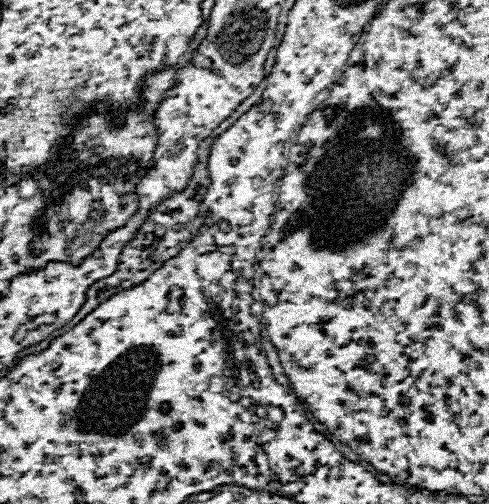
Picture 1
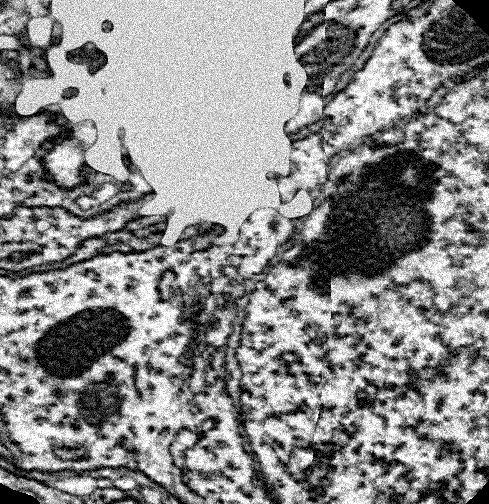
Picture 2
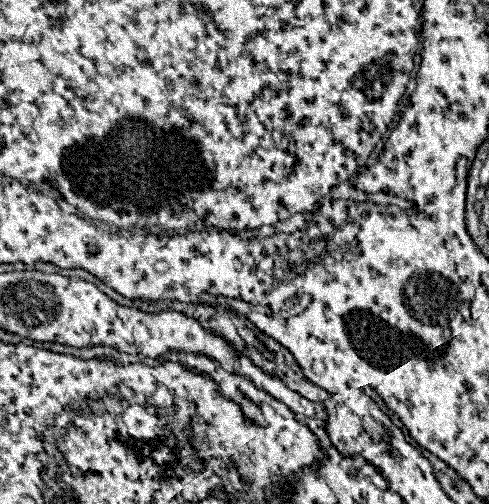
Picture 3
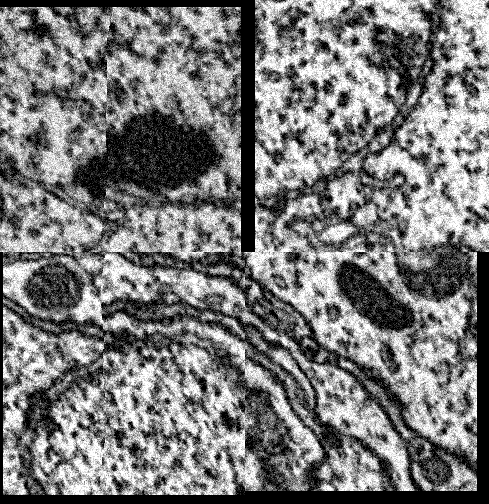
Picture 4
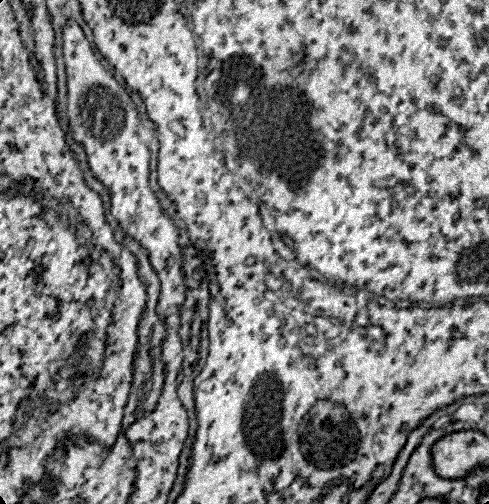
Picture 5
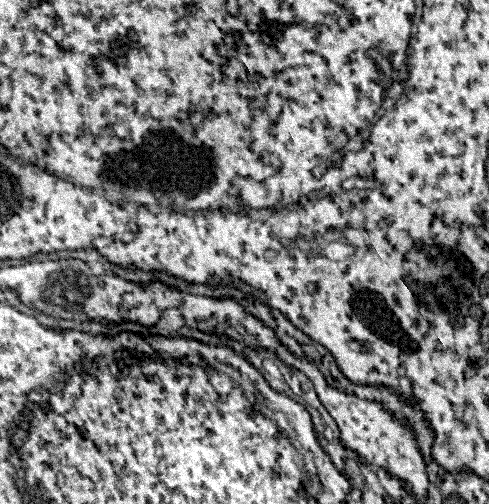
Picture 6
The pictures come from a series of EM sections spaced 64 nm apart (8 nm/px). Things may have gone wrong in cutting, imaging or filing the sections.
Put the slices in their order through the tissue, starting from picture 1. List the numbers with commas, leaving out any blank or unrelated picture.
1, 2, 3, 5, 4, 6

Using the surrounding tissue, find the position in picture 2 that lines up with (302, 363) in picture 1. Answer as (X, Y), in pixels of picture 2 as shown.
(254, 387)

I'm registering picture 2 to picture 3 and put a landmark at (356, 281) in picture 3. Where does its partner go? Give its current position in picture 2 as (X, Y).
(155, 352)

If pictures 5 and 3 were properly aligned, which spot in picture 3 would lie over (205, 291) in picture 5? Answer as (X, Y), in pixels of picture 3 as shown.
(241, 314)

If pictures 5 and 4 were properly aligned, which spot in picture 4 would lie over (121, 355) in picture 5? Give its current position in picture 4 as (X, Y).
(248, 388)

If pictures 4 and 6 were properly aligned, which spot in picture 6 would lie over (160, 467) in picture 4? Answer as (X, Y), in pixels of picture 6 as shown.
(163, 497)

